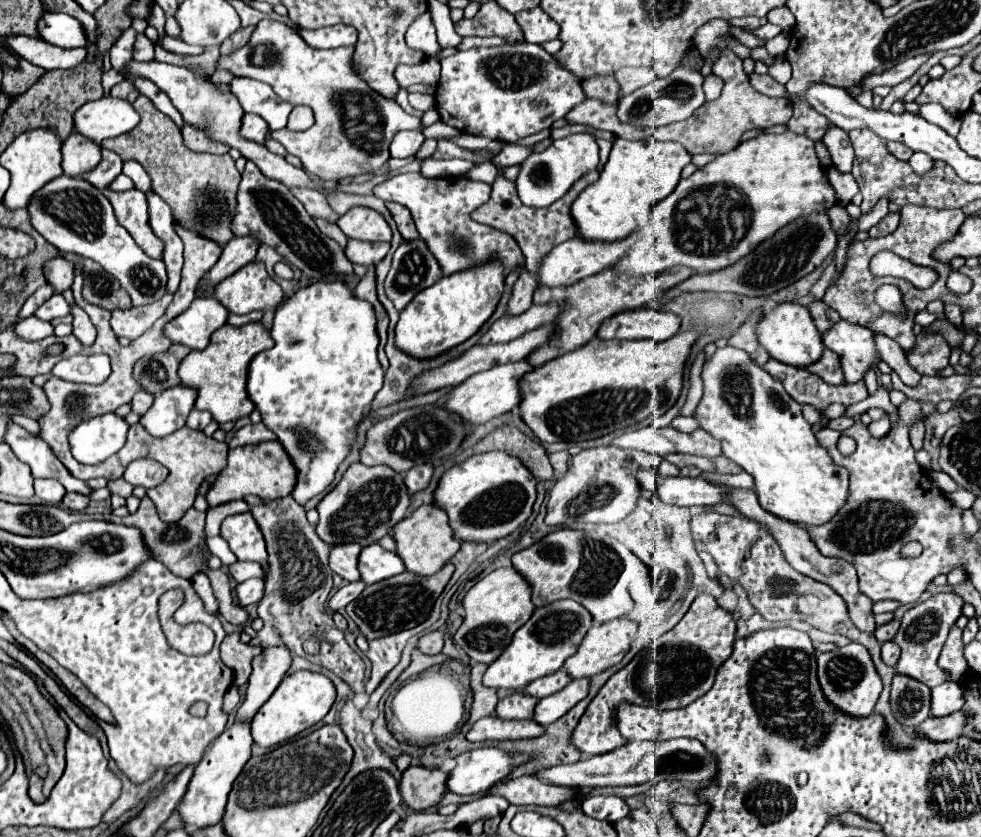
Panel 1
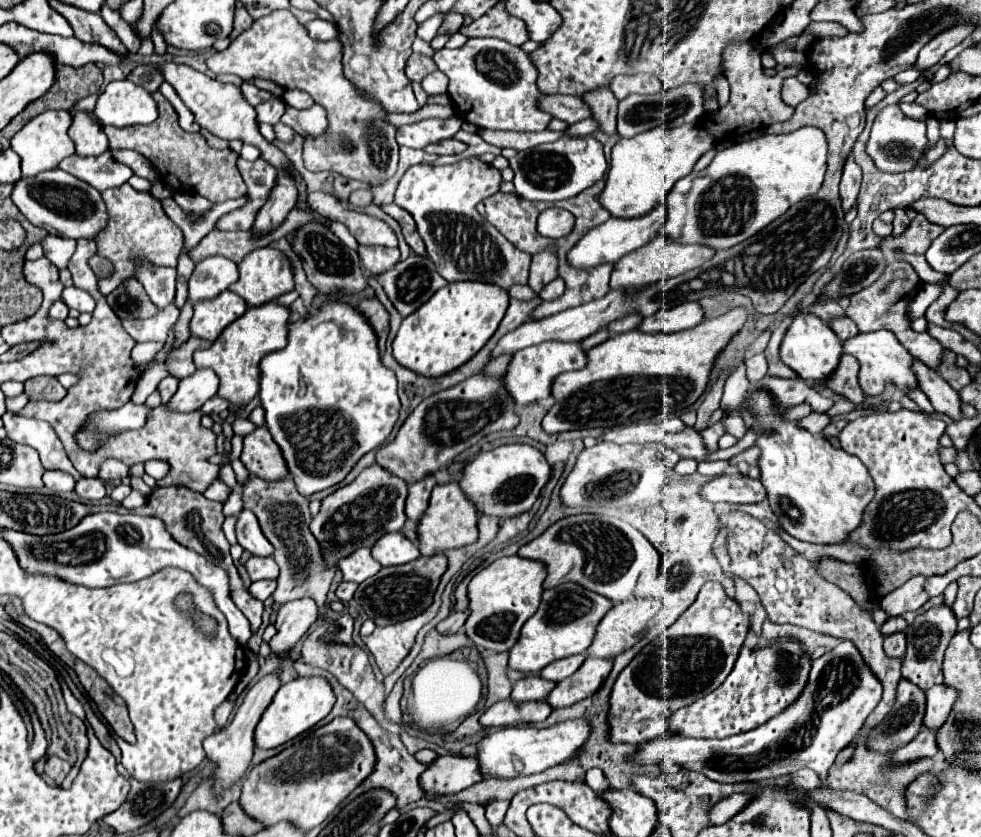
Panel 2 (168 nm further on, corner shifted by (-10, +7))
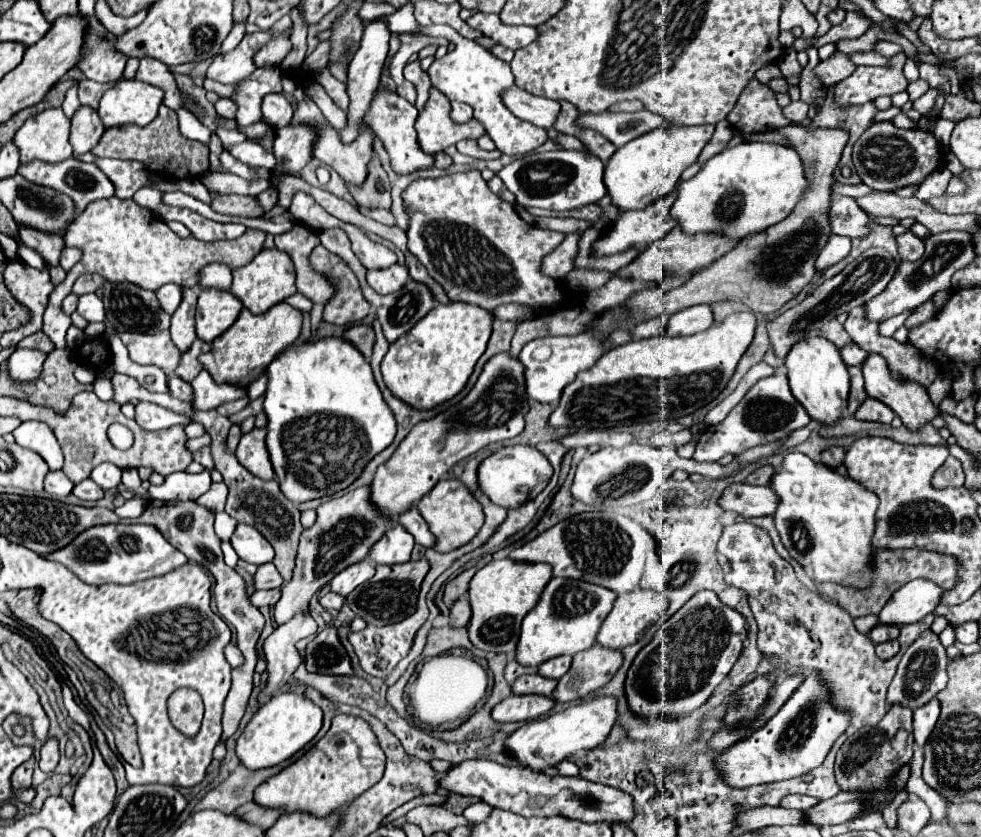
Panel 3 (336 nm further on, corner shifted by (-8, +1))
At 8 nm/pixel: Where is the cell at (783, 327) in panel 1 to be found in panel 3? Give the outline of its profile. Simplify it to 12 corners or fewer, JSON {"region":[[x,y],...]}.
{"region":[[808,335],[784,359],[792,395],[828,425],[850,377],[838,347]]}

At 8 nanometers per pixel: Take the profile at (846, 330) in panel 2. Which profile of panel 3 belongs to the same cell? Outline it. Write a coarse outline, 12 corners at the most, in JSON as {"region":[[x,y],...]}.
{"region":[[854,341],[840,349],[846,365],[860,365],[864,353]]}

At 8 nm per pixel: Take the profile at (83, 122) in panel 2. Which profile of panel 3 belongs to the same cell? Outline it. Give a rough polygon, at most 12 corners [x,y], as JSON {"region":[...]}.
{"region":[[80,107],[72,117],[70,145],[80,157],[98,145],[104,125],[96,111]]}

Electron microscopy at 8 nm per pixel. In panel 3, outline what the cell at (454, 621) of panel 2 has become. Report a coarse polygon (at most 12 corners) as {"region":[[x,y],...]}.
{"region":[[468,601],[450,607],[450,627],[466,627],[470,621]]}

